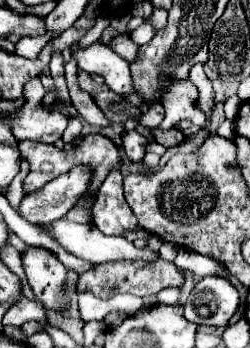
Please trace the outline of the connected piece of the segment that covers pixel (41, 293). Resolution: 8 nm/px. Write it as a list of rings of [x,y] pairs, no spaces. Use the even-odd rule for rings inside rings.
[[[27,246],[21,260],[35,298],[49,310],[67,310],[71,306],[71,300],[65,298],[67,270],[57,256],[43,248]]]

